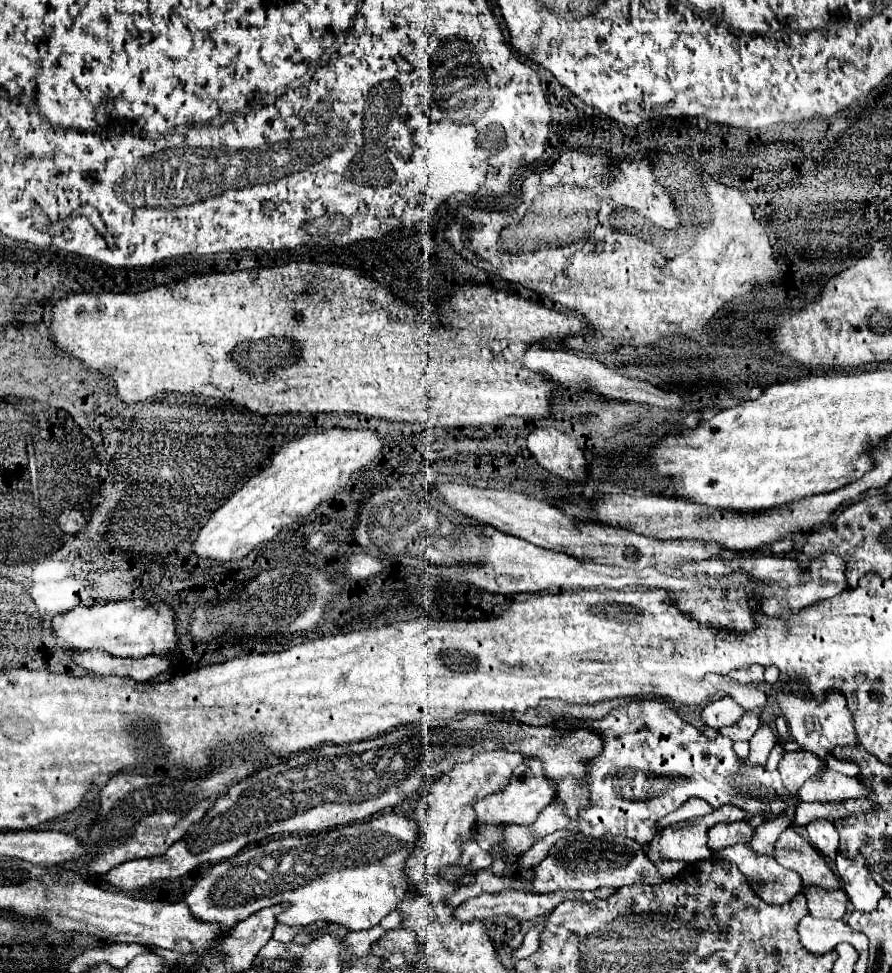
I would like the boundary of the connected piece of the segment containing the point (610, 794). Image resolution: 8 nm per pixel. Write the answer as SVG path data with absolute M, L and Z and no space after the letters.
M658 701L624 705L598 721L564 719L558 725L598 727L606 735L602 755L588 763L588 777L582 779L582 783L590 785L592 795L592 807L580 811L578 819L578 829L586 837L626 835L640 845L650 843L654 823L692 797L704 799L712 809L730 803L750 815L764 817L780 817L786 813L788 803L800 803L798 793L788 793L780 773L768 771L766 765L744 763L738 755L734 757L728 737L704 737L698 727Z

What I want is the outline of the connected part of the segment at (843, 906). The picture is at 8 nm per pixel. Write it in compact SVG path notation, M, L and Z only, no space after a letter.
M806 887L804 895L808 899L808 909L812 917L842 919L848 909L848 899L842 889L826 891L820 887Z

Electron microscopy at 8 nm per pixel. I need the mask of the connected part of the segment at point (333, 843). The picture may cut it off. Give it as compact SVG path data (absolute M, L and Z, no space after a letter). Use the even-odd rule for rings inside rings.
M380 815L368 821L358 821L346 827L338 827L334 831L316 833L316 835L288 835L284 839L276 839L266 845L258 845L252 849L244 849L228 861L210 865L192 891L184 897L190 911L196 919L206 923L220 923L222 927L234 927L238 921L250 917L252 913L272 907L276 903L290 903L292 907L278 915L278 921L284 925L310 925L310 923L340 923L350 931L370 929L380 923L388 913L392 913L398 903L410 901L416 893L410 891L406 881L406 873L400 871L402 859L414 851L418 841L418 821L408 819L404 815ZM362 865L380 865L384 871L362 871Z

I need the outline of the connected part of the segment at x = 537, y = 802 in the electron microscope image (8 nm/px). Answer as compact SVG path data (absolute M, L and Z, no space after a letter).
M526 757L524 763L512 771L512 777L502 791L488 795L474 805L476 823L480 825L504 825L504 823L506 825L528 825L528 823L534 823L538 813L544 807L548 807L554 799L556 799L556 789L546 777L542 761L536 757Z

